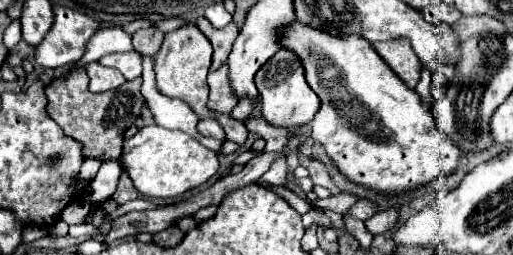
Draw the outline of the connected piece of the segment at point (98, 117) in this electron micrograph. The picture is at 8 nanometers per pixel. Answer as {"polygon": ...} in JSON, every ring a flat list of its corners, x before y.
{"polygon":[[73,69,69,77,55,79,45,87,47,95,47,115,65,131,65,135,77,139,83,145,83,155,87,159,99,159,101,163,109,159,119,159,123,133,135,123,145,105,141,95,141,79,125,81,121,87,105,93,91,93,87,89,85,69]]}

